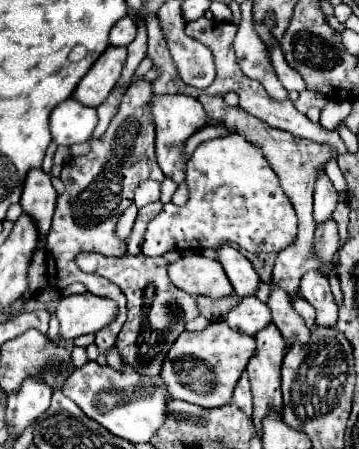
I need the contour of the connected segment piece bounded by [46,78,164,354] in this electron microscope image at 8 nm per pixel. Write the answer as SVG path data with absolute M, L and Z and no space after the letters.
M138 78L132 82L132 90L126 90L126 94L120 100L118 112L112 118L108 130L102 138L90 138L90 150L84 156L74 156L70 164L64 164L62 168L62 182L64 192L58 198L52 230L48 234L48 284L56 290L66 288L68 284L82 282L88 292L100 298L114 300L118 304L116 318L104 326L96 334L96 346L100 352L106 354L106 350L116 342L116 336L126 320L126 298L122 290L112 284L110 280L86 274L74 264L74 256L82 250L92 250L106 256L126 256L126 242L118 238L116 234L116 222L122 216L122 212L132 204L134 188L140 180L152 178L162 180L164 174L158 168L156 156L154 156L154 124L150 124L150 108L132 108L132 98L150 98L152 88L150 82L144 78Z

